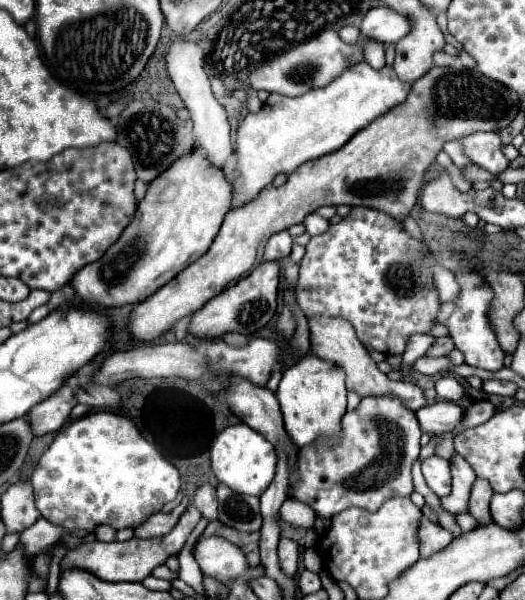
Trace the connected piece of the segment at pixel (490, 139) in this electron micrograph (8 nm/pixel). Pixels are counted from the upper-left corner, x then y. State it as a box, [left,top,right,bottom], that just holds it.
[457,132,509,174]

